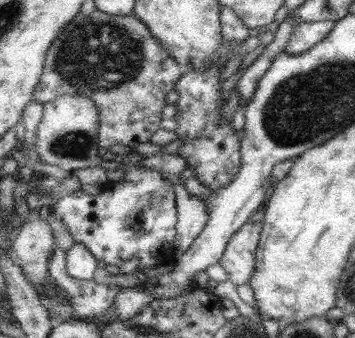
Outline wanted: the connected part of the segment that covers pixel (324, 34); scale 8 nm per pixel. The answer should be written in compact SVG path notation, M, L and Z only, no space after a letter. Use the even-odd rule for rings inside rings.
M300 21L298 25L294 25L294 29L285 52L300 55L300 53L310 51L311 48L322 44L335 29L335 22Z

